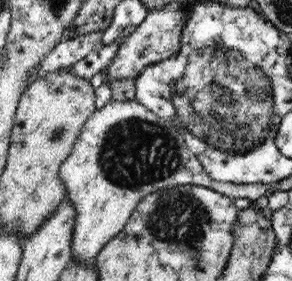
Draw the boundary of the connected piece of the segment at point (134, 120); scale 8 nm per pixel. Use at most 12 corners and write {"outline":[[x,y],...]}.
{"outline":[[110,100],[60,166],[72,261],[94,262],[147,194],[205,186],[233,199],[184,132]]}

